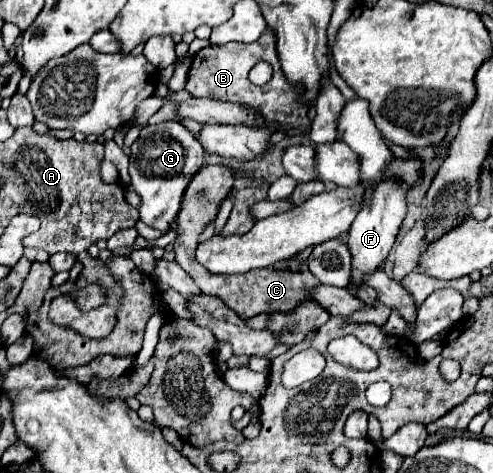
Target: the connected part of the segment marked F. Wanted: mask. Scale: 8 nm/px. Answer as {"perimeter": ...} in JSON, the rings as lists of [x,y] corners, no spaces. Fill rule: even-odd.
{"perimeter":[[[385,181],[373,189],[371,199],[365,199],[363,209],[359,211],[359,215],[355,217],[351,229],[349,229],[349,237],[347,237],[347,247],[351,251],[351,279],[349,279],[349,287],[359,287],[365,283],[367,275],[375,273],[377,269],[381,269],[381,265],[385,263],[401,221],[405,219],[407,213],[407,205],[405,205],[405,185],[401,185],[399,181]]]}

